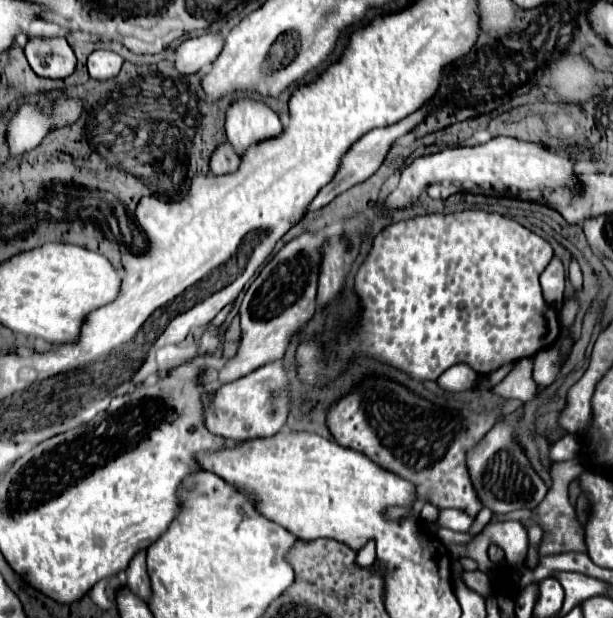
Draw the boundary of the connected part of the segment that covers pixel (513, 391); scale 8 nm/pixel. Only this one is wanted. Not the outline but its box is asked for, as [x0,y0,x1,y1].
[497,358,537,400]

